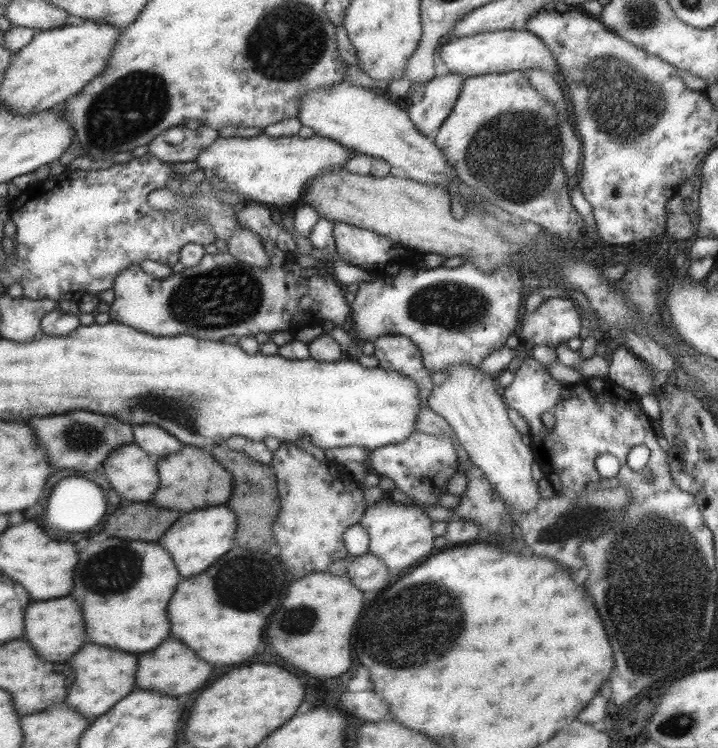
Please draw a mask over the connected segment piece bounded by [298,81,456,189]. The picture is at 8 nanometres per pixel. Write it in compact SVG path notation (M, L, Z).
M344 81L329 88L308 90L306 96L298 102L298 118L302 126L310 126L316 135L330 138L340 142L344 147L368 156L380 158L394 168L402 168L409 179L422 184L436 184L440 187L450 188L450 182L456 178L448 158L435 142L430 141L426 135L416 129L408 112L403 110L396 102L388 100L383 93L370 90Z

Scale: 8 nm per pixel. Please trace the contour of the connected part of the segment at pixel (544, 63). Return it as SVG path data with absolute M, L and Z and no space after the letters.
M527 28L482 32L474 36L453 38L438 48L438 51L450 73L461 74L466 78L488 76L491 73L501 77L514 70L524 72L526 69L539 67L554 75L557 81L562 81L556 57L552 55L552 51L546 47L542 39Z

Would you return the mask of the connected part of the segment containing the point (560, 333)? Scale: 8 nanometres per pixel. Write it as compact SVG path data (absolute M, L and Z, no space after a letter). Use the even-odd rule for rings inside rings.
M550 298L536 310L526 312L516 334L524 344L557 347L579 336L582 330L580 314L572 300Z

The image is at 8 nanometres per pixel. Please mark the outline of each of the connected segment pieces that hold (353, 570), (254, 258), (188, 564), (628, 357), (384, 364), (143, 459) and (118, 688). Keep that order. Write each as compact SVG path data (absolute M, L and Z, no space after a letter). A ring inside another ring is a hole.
M370 552L356 556L347 565L345 574L354 586L366 594L374 590L382 590L388 584L390 570L380 562L376 554Z
M242 227L238 233L234 233L227 247L230 254L252 267L262 268L270 265L270 256L264 248L262 238L249 228Z
M226 503L218 506L207 506L186 512L160 537L158 542L170 552L180 576L190 578L208 569L232 548L235 543L237 528L237 516L233 510L228 508Z
M621 345L610 360L609 377L618 386L644 396L653 393L654 378L650 375L650 369L650 366Z
M384 334L374 339L373 344L375 347L373 356L380 361L379 367L399 372L414 380L418 396L423 405L426 405L434 384L430 377L431 371L424 366L419 347L408 336L396 334Z
M136 443L114 449L103 464L110 486L122 500L148 502L160 485L157 458Z
M86 641L67 662L72 666L76 678L68 690L66 702L78 714L90 720L106 714L116 702L120 702L120 698L130 694L134 688L134 674L138 666L138 656L134 654L124 654L120 650L102 648L102 646L96 646L94 642Z

